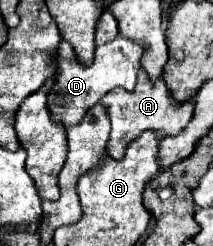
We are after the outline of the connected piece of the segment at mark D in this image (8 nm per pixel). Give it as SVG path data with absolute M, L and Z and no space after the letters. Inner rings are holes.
M120 34L114 40L110 40L108 44L98 46L94 62L90 66L84 66L76 58L74 48L68 42L60 42L56 84L52 86L52 90L48 94L48 108L54 116L54 120L62 122L64 126L76 124L84 116L84 110L88 110L88 106L94 106L96 102L100 102L100 98L106 92L110 92L118 86L132 90L136 84L136 72L140 70L140 56L142 56L142 46L134 44L132 40L128 40Z

